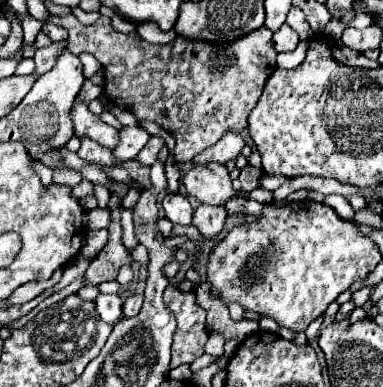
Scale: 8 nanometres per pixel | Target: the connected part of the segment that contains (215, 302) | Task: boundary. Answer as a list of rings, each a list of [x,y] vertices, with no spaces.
[[[205,281],[197,289],[197,303],[207,311],[207,329],[209,333],[223,333],[225,339],[239,339],[243,341],[251,333],[259,330],[257,321],[244,320],[242,323],[235,323],[229,317],[229,309],[219,295],[211,291],[211,285]]]

